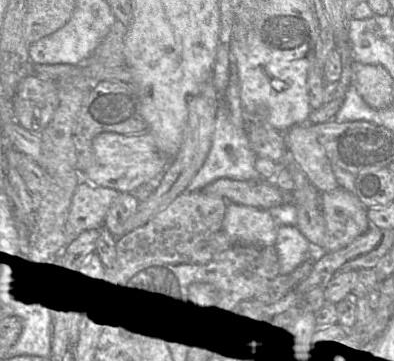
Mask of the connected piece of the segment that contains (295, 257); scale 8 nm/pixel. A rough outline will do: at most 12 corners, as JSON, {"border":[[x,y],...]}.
{"border":[[280,225],[275,246],[281,274],[295,271],[310,243],[297,226]]}

